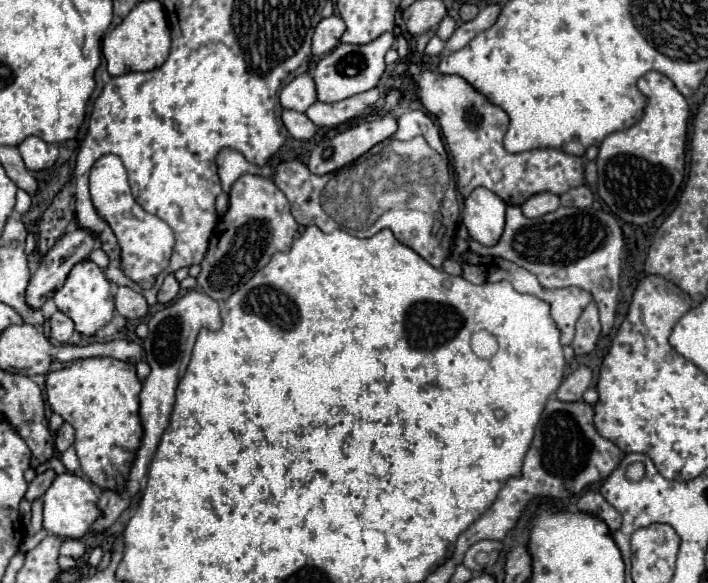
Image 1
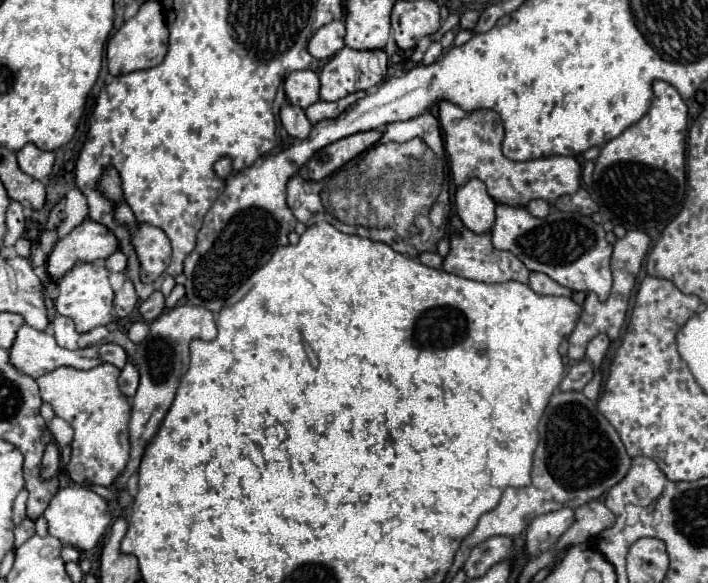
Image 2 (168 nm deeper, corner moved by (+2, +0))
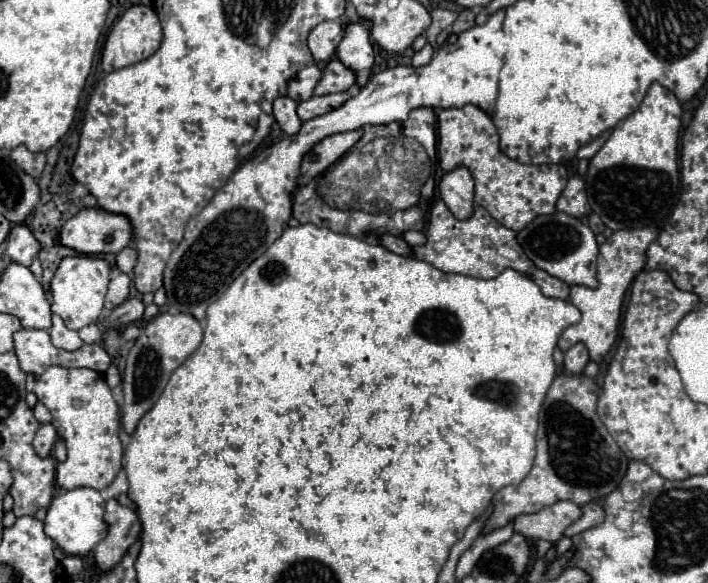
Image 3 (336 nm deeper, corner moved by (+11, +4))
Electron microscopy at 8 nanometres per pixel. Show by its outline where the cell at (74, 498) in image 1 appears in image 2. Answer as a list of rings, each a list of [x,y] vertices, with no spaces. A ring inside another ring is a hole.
[[[66,486],[54,494],[48,508],[44,510],[44,518],[48,522],[48,534],[56,536],[62,544],[74,546],[78,550],[90,550],[98,544],[108,524],[112,522],[112,510],[110,504],[96,492],[84,486]]]

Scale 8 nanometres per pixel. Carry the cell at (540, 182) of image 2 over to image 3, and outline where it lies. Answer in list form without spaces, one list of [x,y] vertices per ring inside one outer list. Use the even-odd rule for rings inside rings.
[[[477,106],[447,108],[439,112],[439,164],[445,172],[465,166],[475,180],[475,202],[483,206],[499,224],[523,230],[535,216],[553,214],[555,202],[567,184],[567,170],[561,164],[525,166],[505,156],[499,148],[497,128]]]

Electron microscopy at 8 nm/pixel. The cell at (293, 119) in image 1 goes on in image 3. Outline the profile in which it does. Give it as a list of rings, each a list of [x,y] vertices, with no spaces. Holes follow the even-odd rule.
[[[281,96],[273,102],[273,114],[275,114],[275,120],[279,122],[281,130],[287,132],[289,136],[291,134],[297,134],[299,128],[301,128],[301,120],[297,116],[297,102],[291,100],[289,96]]]

